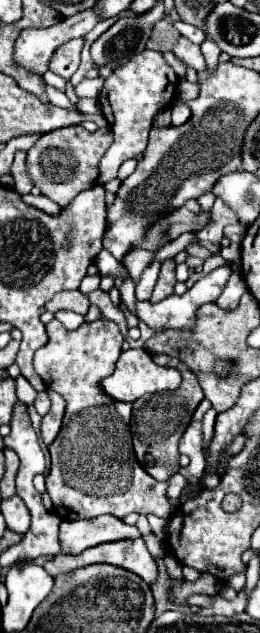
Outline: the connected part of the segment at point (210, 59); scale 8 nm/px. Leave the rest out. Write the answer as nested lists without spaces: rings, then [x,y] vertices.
[[[205,36],[205,42],[201,44],[201,50],[203,50],[203,56],[205,56],[205,60],[207,60],[207,66],[209,66],[209,68],[217,66],[217,62],[219,62],[219,54],[221,54],[221,48],[219,48],[209,36]]]

